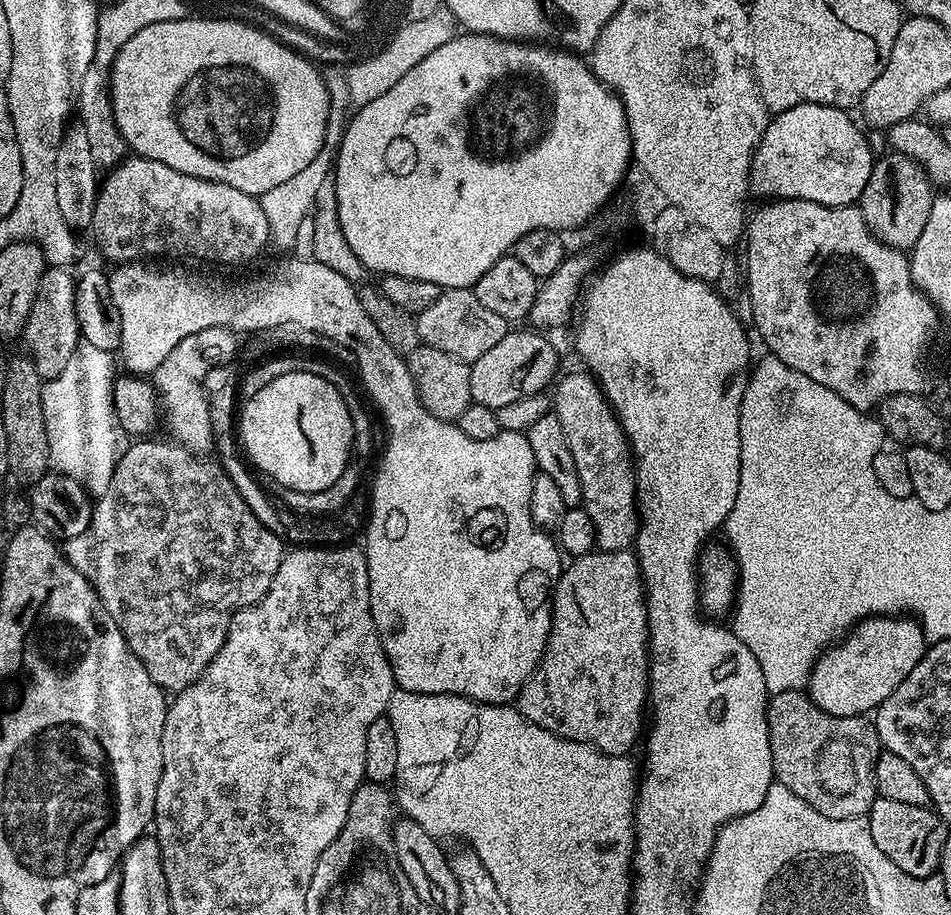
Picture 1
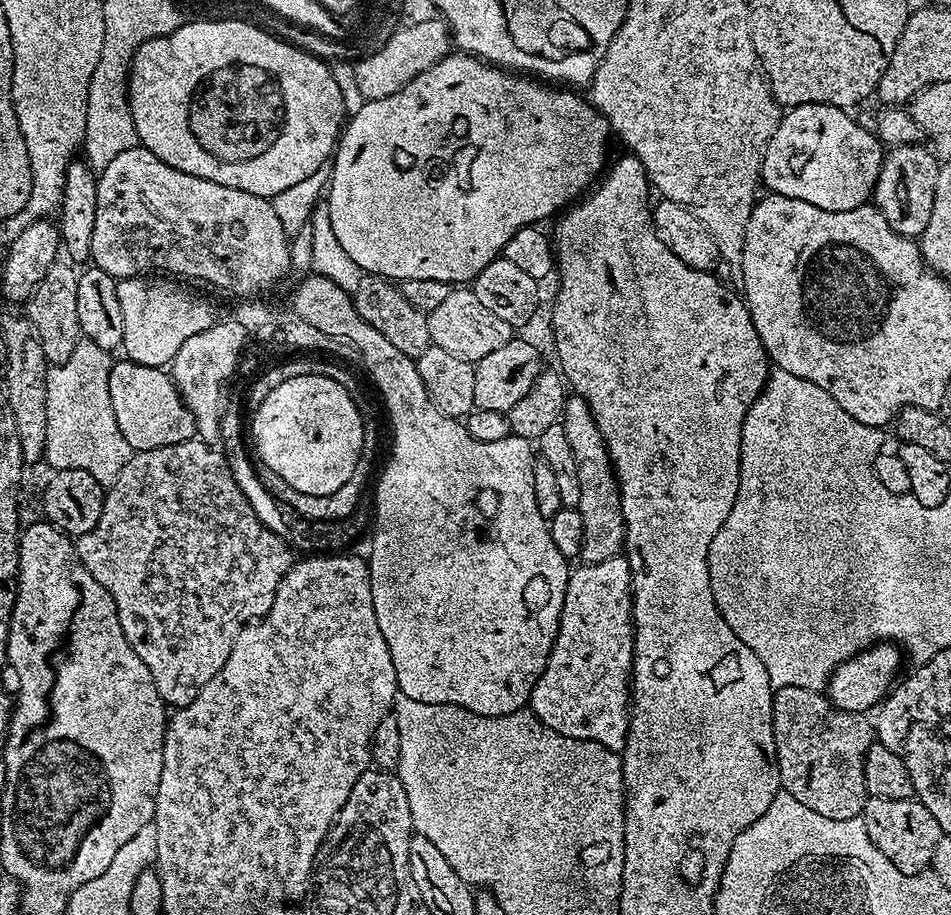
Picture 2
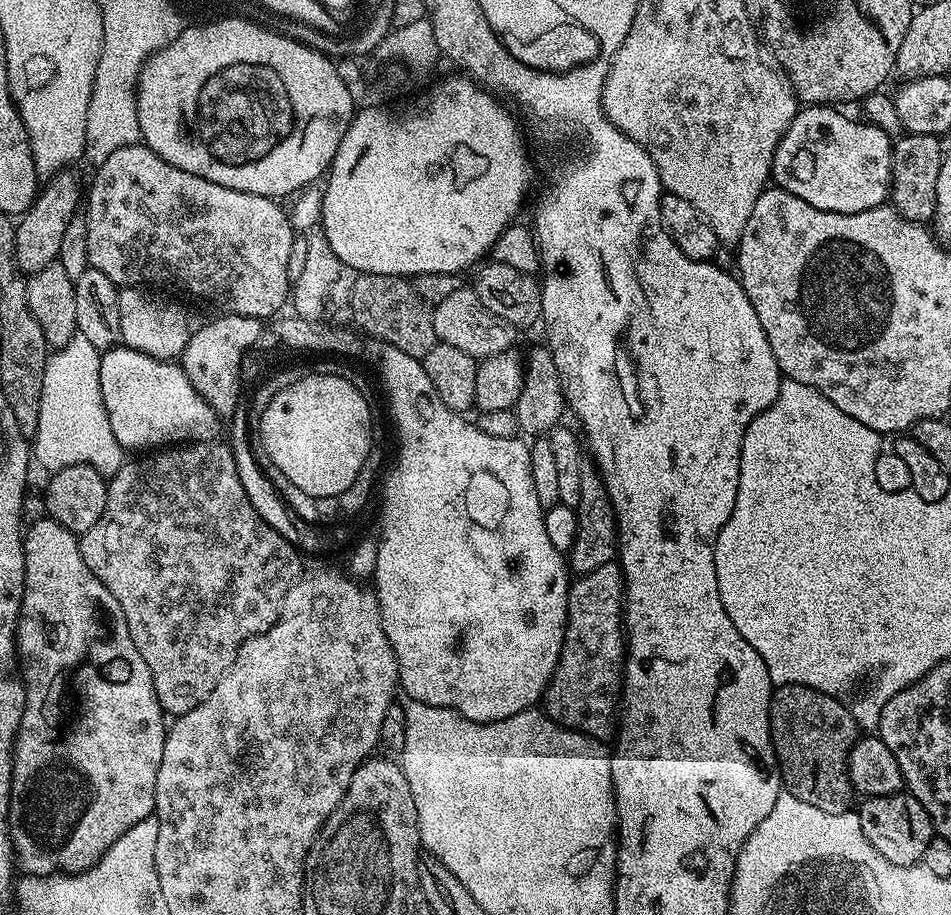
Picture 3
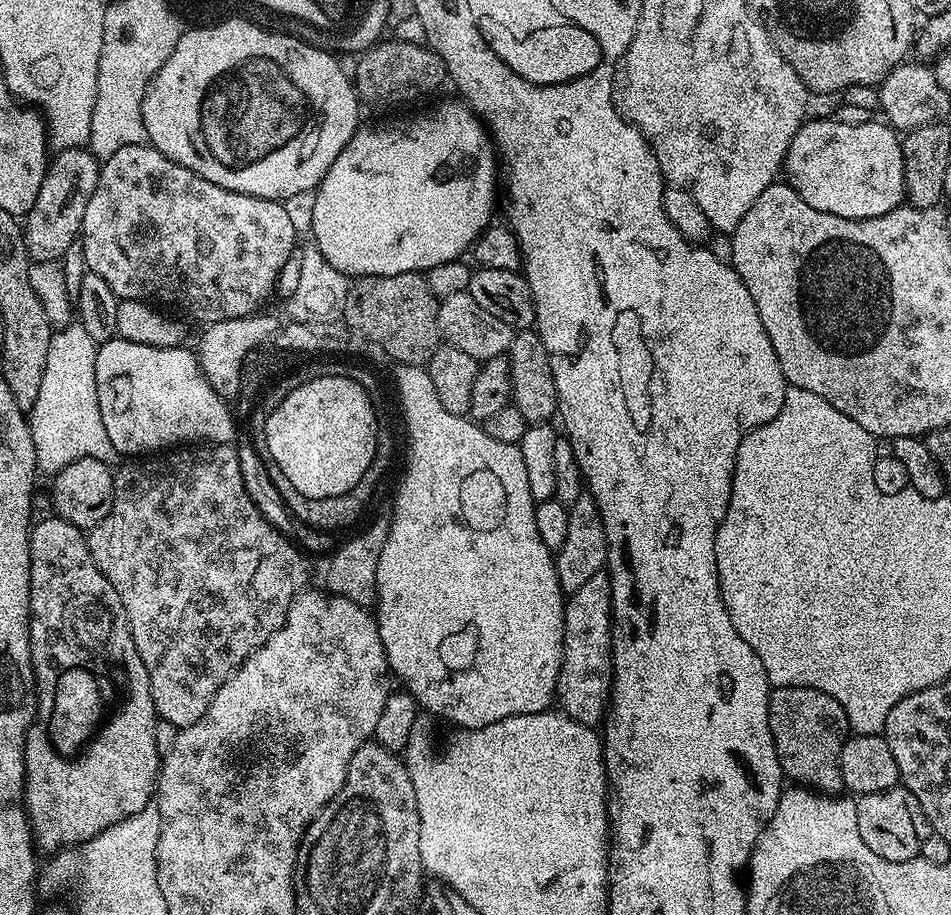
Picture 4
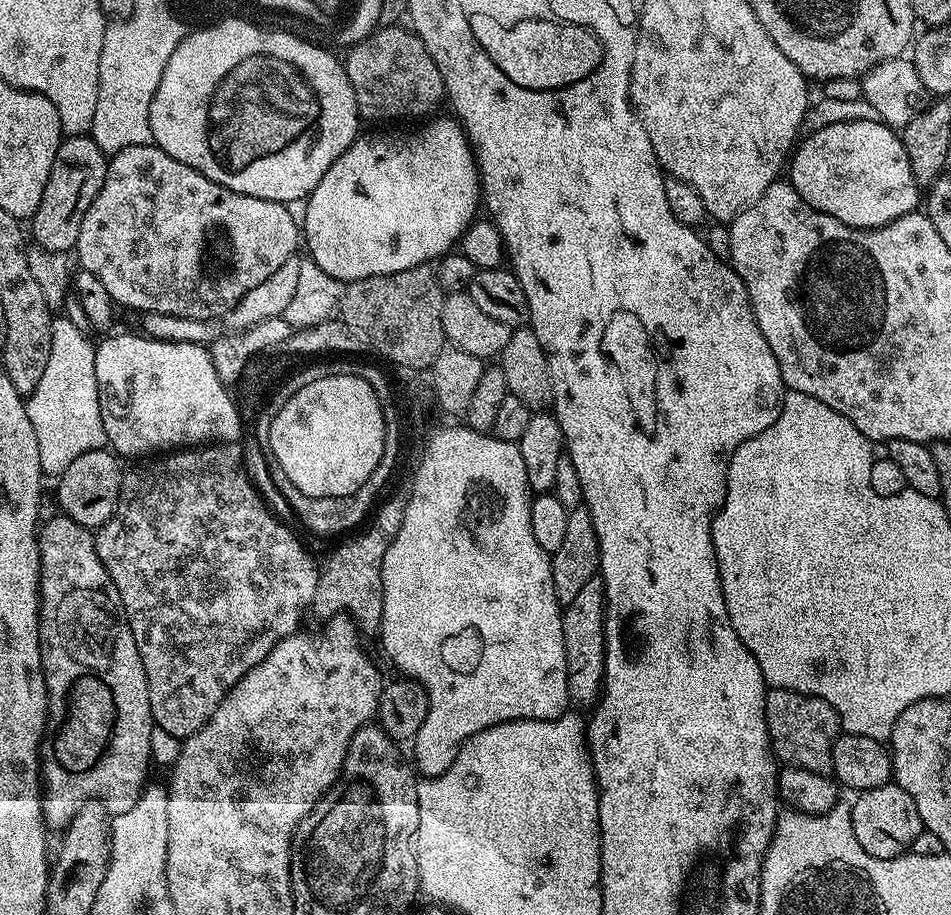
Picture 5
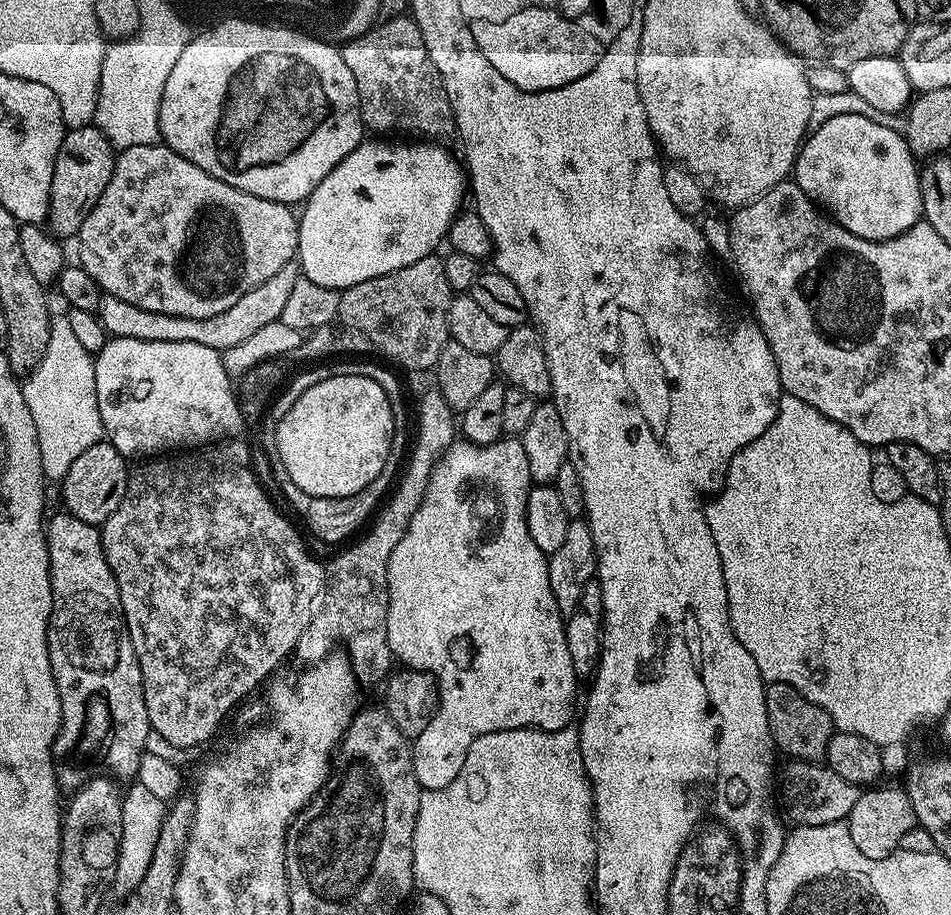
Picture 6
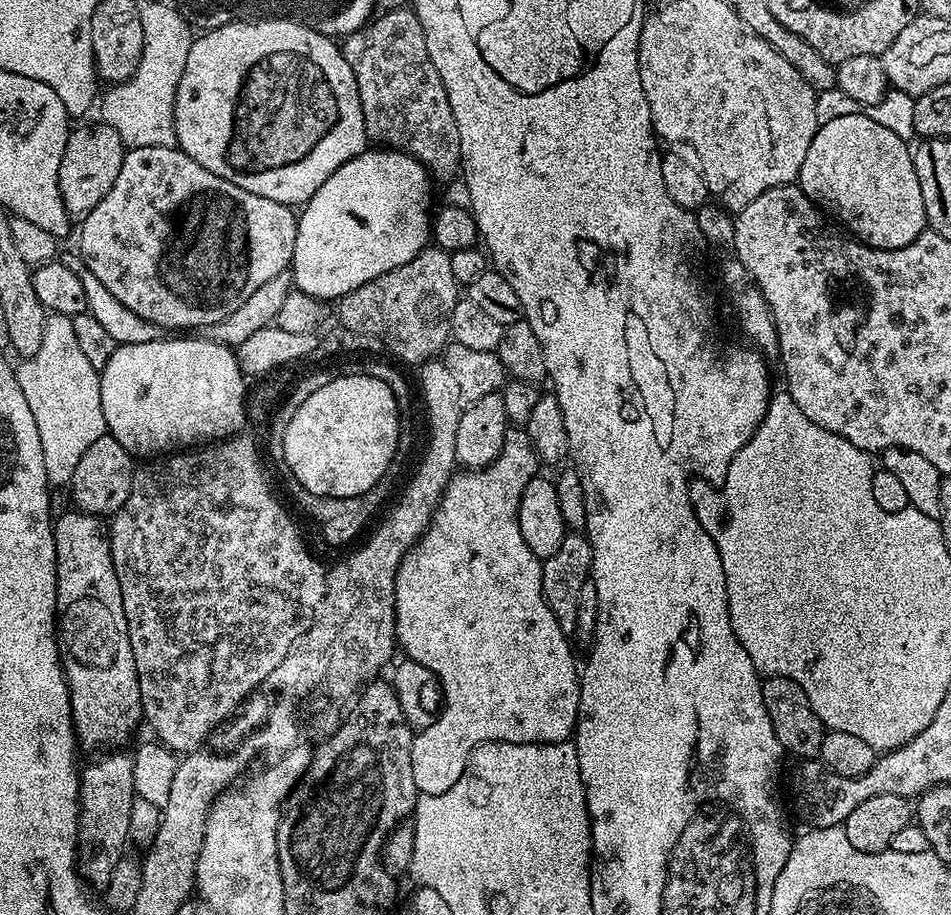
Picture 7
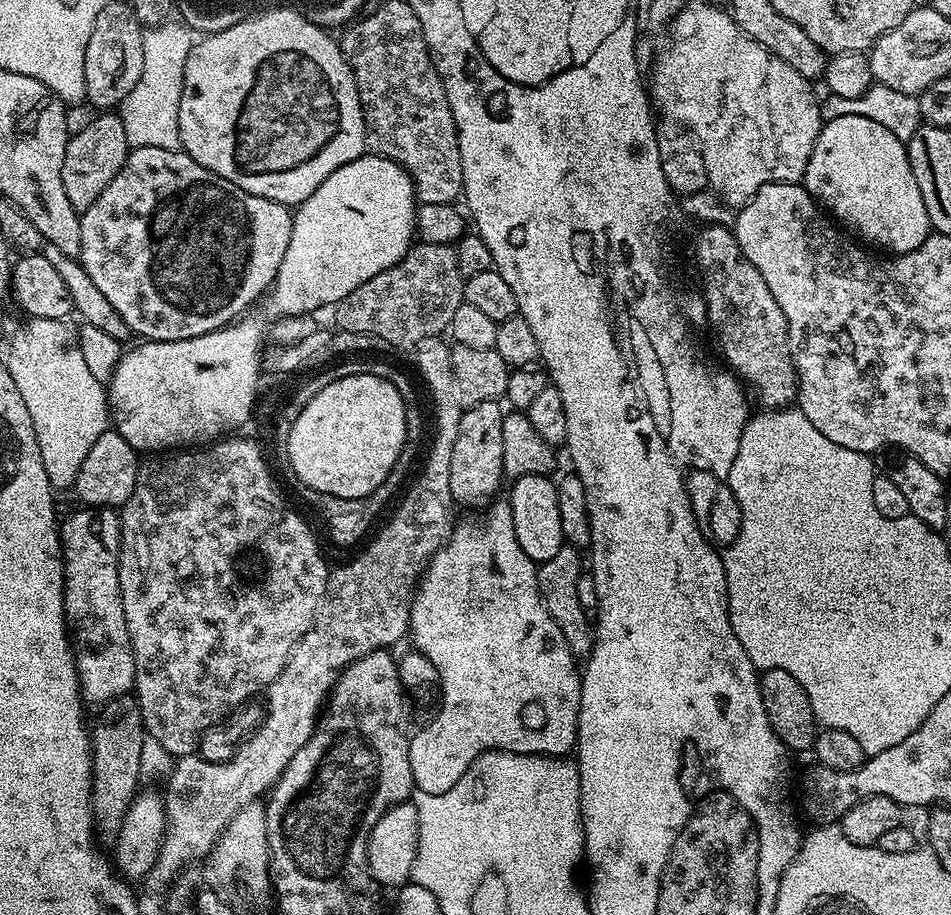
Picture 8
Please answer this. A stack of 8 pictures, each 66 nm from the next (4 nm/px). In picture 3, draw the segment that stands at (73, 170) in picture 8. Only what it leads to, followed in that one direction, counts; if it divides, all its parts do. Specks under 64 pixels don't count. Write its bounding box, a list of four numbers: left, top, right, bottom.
[16,170,82,274]

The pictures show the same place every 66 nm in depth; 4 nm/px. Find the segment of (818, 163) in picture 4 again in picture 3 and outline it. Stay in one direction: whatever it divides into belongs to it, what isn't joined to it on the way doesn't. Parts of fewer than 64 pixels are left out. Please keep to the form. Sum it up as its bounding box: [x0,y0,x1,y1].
[771,106,893,214]

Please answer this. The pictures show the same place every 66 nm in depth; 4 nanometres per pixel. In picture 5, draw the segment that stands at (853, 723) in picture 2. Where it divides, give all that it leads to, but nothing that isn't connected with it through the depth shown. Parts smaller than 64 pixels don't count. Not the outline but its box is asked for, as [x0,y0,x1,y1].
[764,688,842,775]

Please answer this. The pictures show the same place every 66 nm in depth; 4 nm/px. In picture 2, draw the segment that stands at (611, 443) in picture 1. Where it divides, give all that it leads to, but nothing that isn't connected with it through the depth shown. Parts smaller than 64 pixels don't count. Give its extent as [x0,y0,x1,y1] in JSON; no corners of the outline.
[562,394,624,564]

